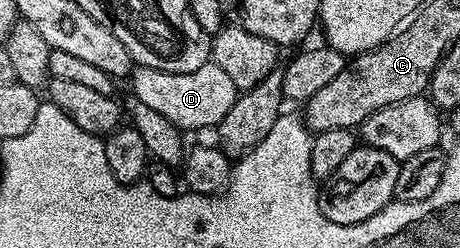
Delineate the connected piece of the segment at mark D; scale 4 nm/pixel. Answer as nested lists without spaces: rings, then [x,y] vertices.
[[[207,63],[204,67],[196,67],[196,71],[191,73],[165,73],[144,65],[135,68],[128,84],[134,88],[131,89],[132,95],[136,99],[140,99],[140,103],[152,107],[152,111],[160,111],[160,115],[164,115],[174,126],[183,131],[202,129],[205,125],[210,125],[210,127],[219,125],[224,119],[224,115],[228,115],[228,111],[232,111],[232,103],[236,103],[240,92],[236,83],[232,83],[232,79],[228,79],[224,70],[213,63]]]

